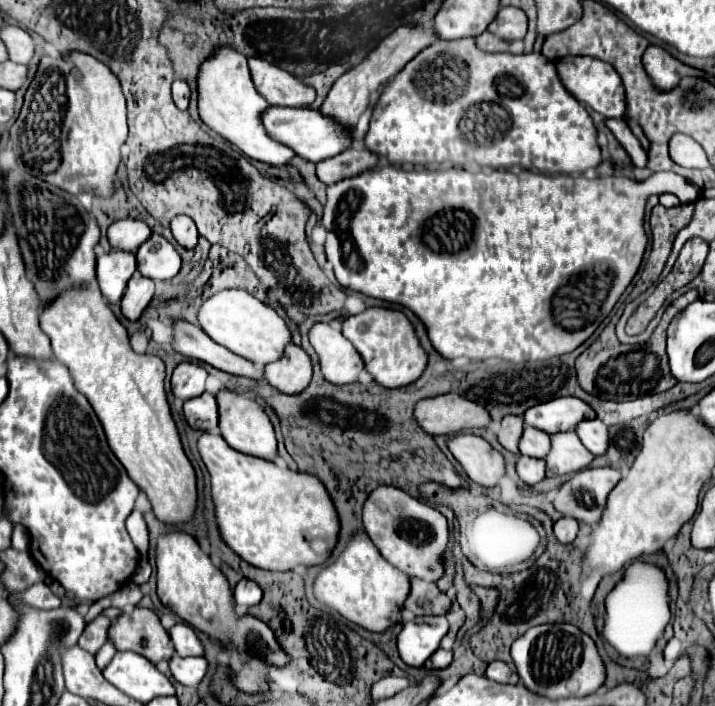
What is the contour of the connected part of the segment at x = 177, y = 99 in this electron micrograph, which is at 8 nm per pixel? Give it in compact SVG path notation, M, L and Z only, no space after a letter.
M175 79L175 81L173 81L171 95L173 95L173 103L175 103L179 109L187 109L191 91L189 91L189 87L187 87L187 83L185 83L183 79Z

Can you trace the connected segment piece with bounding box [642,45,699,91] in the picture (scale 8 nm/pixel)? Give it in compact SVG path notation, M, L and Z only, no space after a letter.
M649 45L645 55L642 57L642 63L645 65L645 71L653 79L655 87L669 91L673 89L681 77L685 75L699 75L697 69L677 61L669 51L665 51L659 45Z

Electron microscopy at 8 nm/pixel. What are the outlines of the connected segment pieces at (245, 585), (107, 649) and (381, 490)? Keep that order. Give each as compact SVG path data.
M241 579L235 585L235 601L243 607L253 607L261 601L261 589L255 581L251 579Z
M107 641L105 647L103 647L103 651L99 651L99 653L95 655L95 663L97 663L97 667L99 667L101 671L103 671L103 669L109 665L109 661L113 659L113 657L111 657L111 647L113 647L113 645Z
M379 485L363 507L363 525L371 541L377 545L377 549L383 553L383 557L407 573L411 579L423 579L437 583L445 575L445 549L449 543L449 525L443 513L437 509L413 499L405 491L391 487L391 485Z

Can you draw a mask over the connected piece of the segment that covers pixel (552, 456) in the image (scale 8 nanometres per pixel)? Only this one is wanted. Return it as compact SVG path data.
M575 431L551 435L551 451L545 457L547 477L577 473L591 465L593 453L581 443Z

